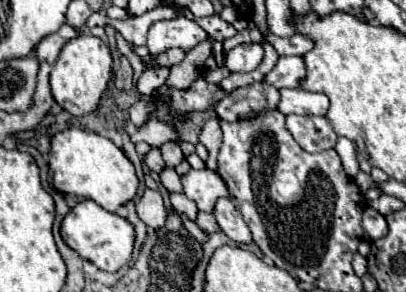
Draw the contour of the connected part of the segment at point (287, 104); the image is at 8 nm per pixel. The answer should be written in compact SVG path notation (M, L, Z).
M281 88L279 90L281 100L277 104L277 110L283 114L315 114L325 116L325 110L329 108L329 98L325 94L307 92L303 88Z

